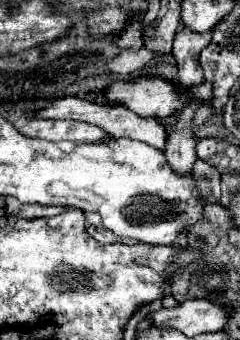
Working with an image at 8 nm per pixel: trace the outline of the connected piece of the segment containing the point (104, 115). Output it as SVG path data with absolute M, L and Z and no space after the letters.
M74 96L68 98L60 98L60 102L52 102L52 106L46 106L44 110L38 112L38 118L58 118L58 120L82 120L82 122L92 122L100 128L104 128L112 138L136 138L142 140L150 146L156 146L158 150L166 150L166 140L168 140L168 132L162 126L162 122L158 118L142 118L136 112L132 112L126 106L112 106L112 104L98 104L98 102L88 102L88 100L80 100Z

